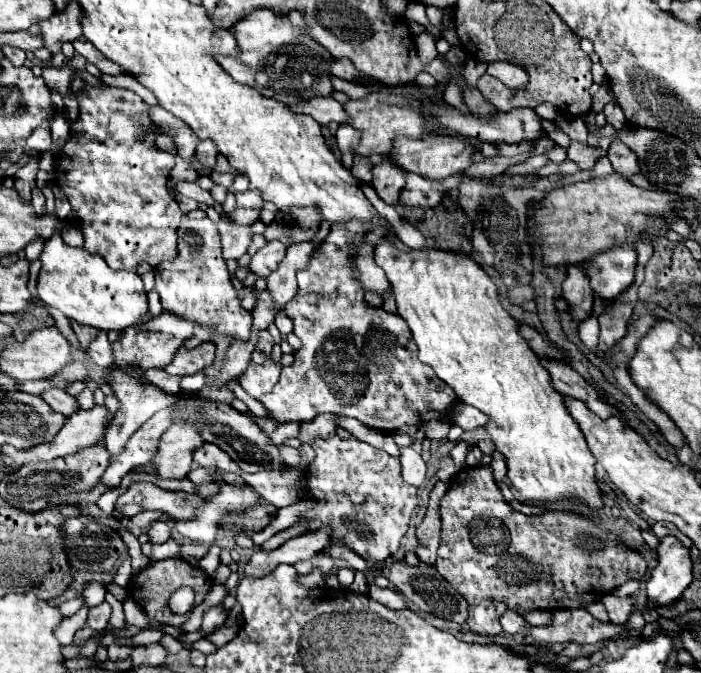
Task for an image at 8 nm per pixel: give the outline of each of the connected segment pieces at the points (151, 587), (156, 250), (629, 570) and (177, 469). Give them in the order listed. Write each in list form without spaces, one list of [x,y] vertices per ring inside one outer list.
[[[168,558],[168,560],[160,560],[160,562],[150,562],[150,566],[146,570],[142,570],[136,576],[132,576],[132,580],[128,584],[128,590],[130,590],[130,596],[142,606],[142,610],[150,618],[154,618],[154,620],[158,620],[162,624],[170,624],[170,626],[180,628],[186,622],[188,614],[186,616],[178,616],[178,614],[174,614],[168,608],[170,594],[176,592],[180,586],[190,586],[190,588],[196,590],[196,602],[202,602],[202,598],[210,590],[210,584],[212,584],[212,580],[210,580],[210,576],[204,570],[192,568],[184,560],[180,560],[180,558]]]
[[[86,86],[86,90],[78,96],[78,106],[80,114],[78,120],[70,126],[70,140],[56,160],[56,184],[66,194],[72,210],[80,220],[84,248],[96,250],[96,254],[104,256],[106,264],[112,270],[136,272],[140,262],[156,266],[162,260],[172,260],[176,256],[176,230],[184,212],[166,190],[164,180],[174,166],[174,158],[154,146],[156,126],[148,116],[148,104],[130,90],[110,86]]]
[[[490,466],[462,468],[450,482],[446,496],[440,502],[442,516],[442,542],[438,548],[436,570],[446,582],[454,586],[468,602],[468,628],[478,634],[500,634],[500,616],[506,610],[528,614],[532,610],[556,610],[556,608],[586,608],[590,602],[602,600],[616,590],[622,582],[642,578],[648,570],[642,552],[630,548],[616,538],[608,528],[600,526],[598,518],[574,516],[558,518],[558,512],[546,512],[542,516],[524,516],[516,512],[502,496],[492,478]]]
[[[174,422],[160,438],[158,454],[152,462],[158,466],[160,478],[184,478],[194,462],[194,450],[202,448],[202,438],[196,422]]]

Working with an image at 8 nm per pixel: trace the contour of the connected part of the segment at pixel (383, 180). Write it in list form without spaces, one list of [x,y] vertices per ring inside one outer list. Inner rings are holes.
[[[384,158],[380,164],[374,166],[372,188],[386,204],[394,206],[398,202],[398,194],[404,188],[404,184],[406,184],[404,182],[404,170],[400,170],[400,166],[390,162],[388,158]]]

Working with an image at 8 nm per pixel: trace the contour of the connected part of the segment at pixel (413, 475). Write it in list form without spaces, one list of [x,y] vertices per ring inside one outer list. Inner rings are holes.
[[[412,446],[400,448],[400,462],[402,462],[402,476],[408,484],[420,486],[426,476],[426,462],[418,452],[412,450]]]

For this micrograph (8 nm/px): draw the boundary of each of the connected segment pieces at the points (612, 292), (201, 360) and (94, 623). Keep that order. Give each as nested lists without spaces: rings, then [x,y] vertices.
[[[632,246],[612,248],[608,252],[592,258],[592,264],[586,262],[586,274],[590,278],[596,298],[618,300],[622,292],[634,282],[636,252]]]
[[[204,342],[204,344],[200,344],[198,348],[190,350],[190,352],[184,350],[184,348],[180,348],[176,352],[174,360],[166,366],[166,372],[180,374],[180,376],[196,374],[198,370],[202,370],[206,366],[212,366],[214,352],[216,352],[216,346],[212,342]]]
[[[108,602],[98,604],[98,606],[92,608],[90,614],[88,614],[88,626],[90,626],[92,630],[96,630],[96,632],[104,630],[106,624],[108,624],[108,620],[110,620],[110,612],[112,612],[112,608],[110,608]]]

